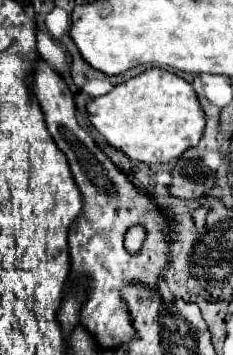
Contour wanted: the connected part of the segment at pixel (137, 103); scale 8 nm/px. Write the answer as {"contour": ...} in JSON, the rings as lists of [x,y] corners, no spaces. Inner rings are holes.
{"contour":[[[150,67],[102,97],[86,105],[90,123],[114,147],[132,161],[166,163],[178,159],[186,149],[194,147],[204,133],[204,111],[190,83],[164,69]]]}

